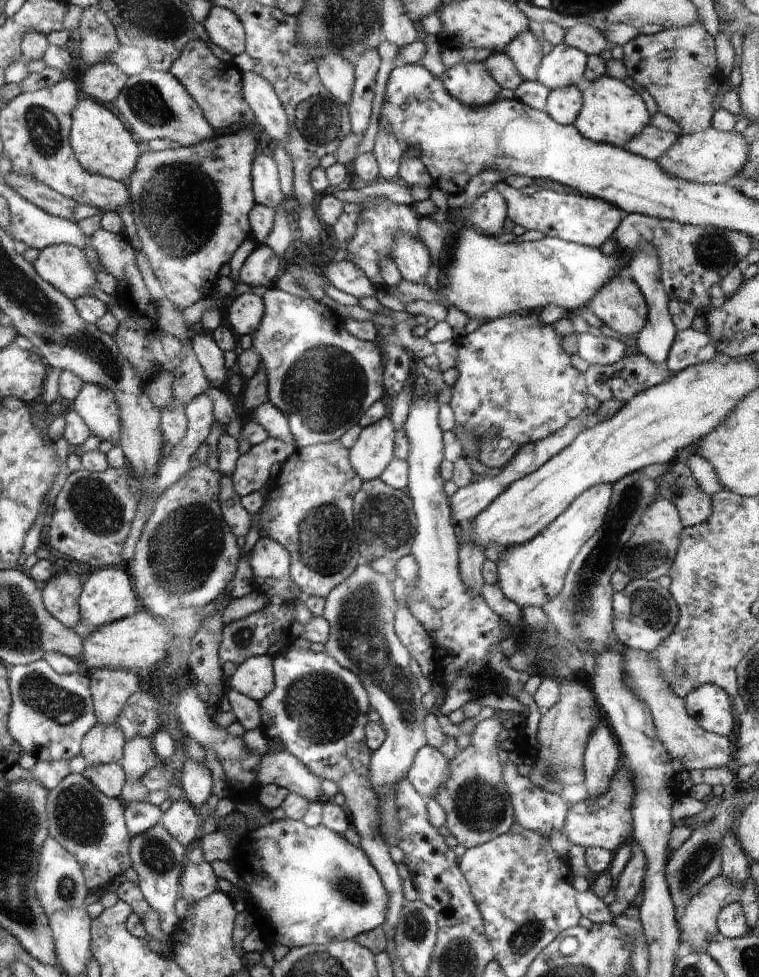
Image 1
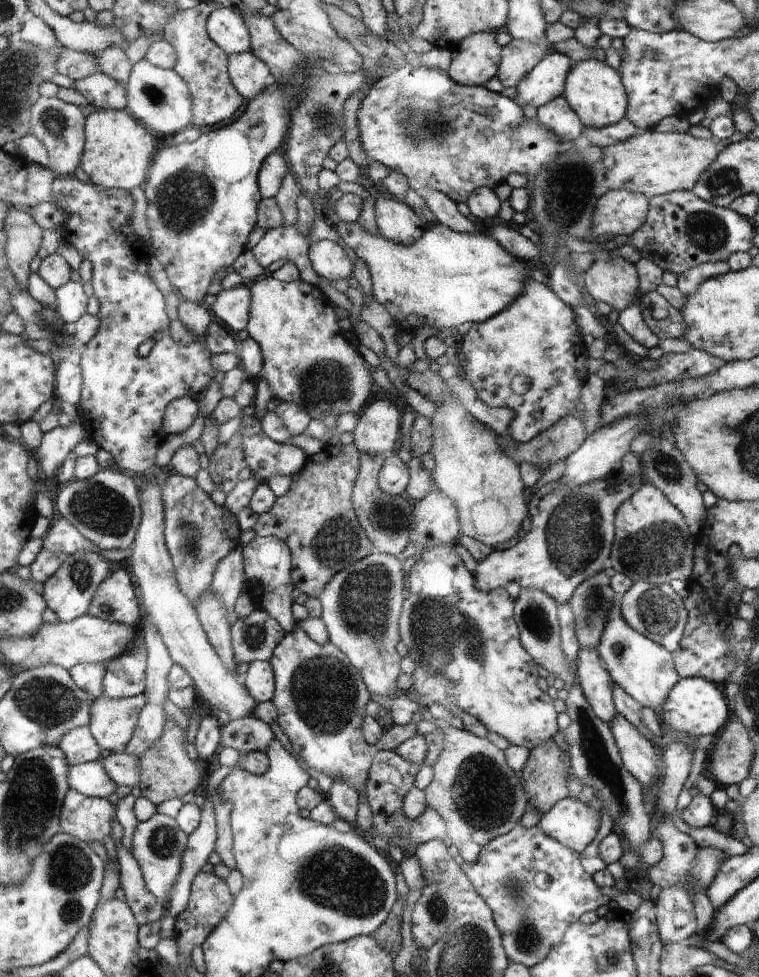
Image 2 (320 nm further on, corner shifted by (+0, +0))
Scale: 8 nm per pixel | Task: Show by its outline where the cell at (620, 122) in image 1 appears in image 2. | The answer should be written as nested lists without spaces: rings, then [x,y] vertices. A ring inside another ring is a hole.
[[[596,59],[574,62],[574,66],[568,71],[562,96],[581,117],[585,130],[588,127],[602,128],[616,124],[627,115],[630,97],[623,82],[620,82],[620,77],[606,62]]]

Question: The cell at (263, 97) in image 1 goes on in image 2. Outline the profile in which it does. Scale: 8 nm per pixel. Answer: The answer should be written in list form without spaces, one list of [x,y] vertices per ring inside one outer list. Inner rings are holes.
[[[251,51],[229,54],[227,71],[235,89],[247,102],[274,82],[268,65]]]

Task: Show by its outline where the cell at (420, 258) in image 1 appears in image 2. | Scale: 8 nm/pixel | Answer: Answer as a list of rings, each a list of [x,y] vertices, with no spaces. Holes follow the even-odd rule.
[[[380,197],[375,202],[375,216],[378,234],[396,244],[414,244],[425,232],[420,218],[406,202]]]

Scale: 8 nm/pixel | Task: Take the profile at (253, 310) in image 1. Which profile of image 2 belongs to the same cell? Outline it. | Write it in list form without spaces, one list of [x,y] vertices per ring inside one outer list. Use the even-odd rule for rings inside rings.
[[[246,285],[222,289],[217,294],[216,302],[211,306],[214,312],[232,332],[240,332],[247,328],[250,318],[251,292]]]

